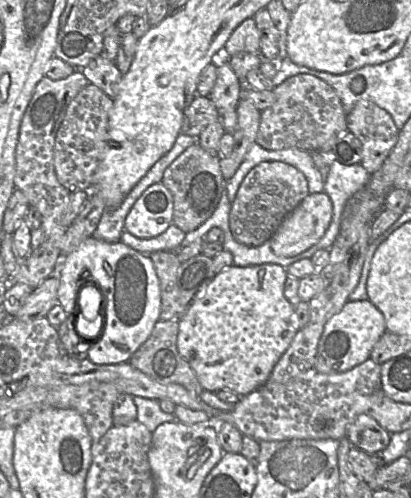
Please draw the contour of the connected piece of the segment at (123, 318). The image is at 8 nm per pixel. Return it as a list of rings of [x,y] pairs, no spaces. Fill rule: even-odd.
[[[92,236],[72,253],[61,257],[57,274],[60,279],[58,302],[67,314],[77,316],[78,295],[83,286],[94,286],[100,293],[104,327],[100,336],[93,340],[88,359],[95,364],[129,362],[160,320],[160,281],[149,255],[121,241],[111,243]]]

